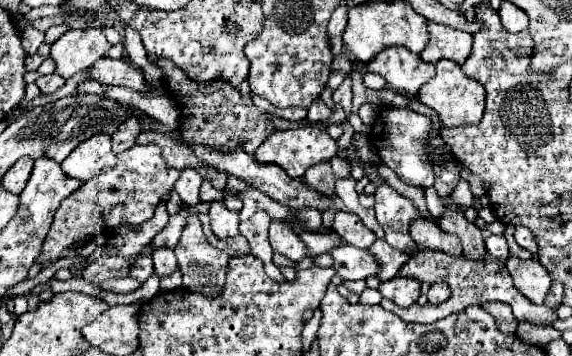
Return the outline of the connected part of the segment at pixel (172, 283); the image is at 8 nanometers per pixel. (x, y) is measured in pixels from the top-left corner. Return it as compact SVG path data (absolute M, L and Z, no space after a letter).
M178 269L172 275L166 275L164 279L160 279L160 291L180 289L180 287L182 287L182 279L180 279L180 271Z

